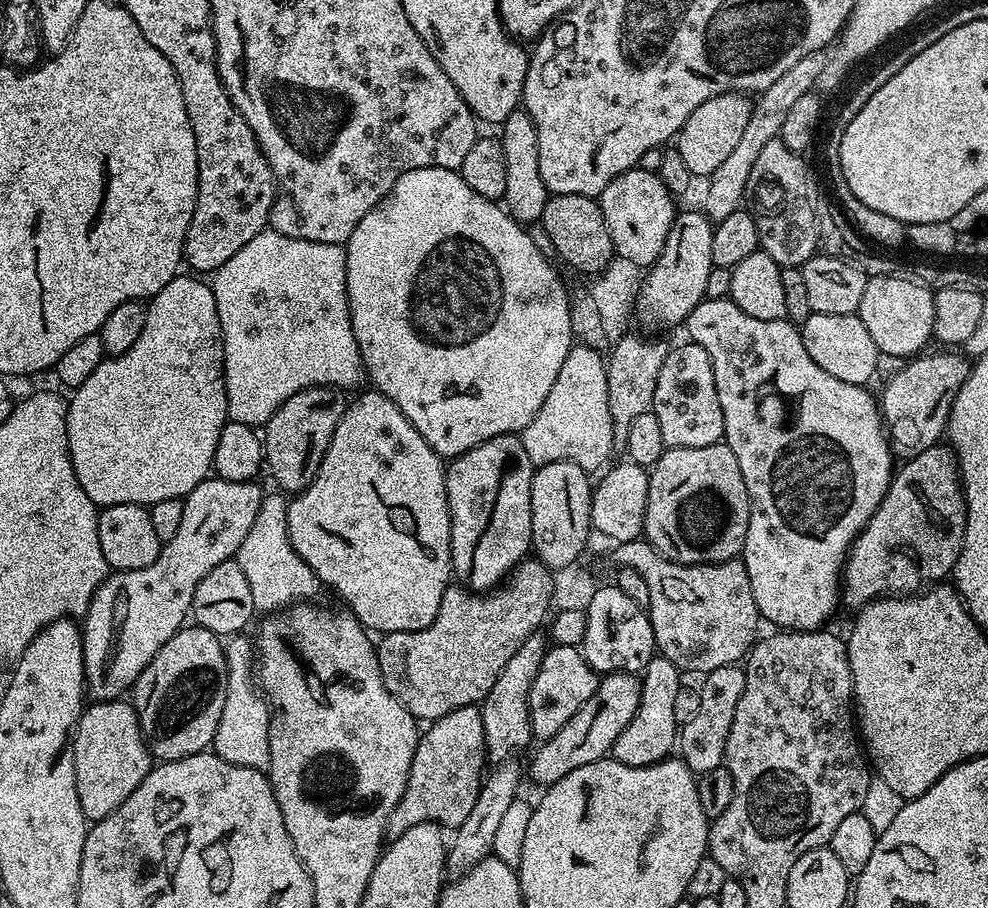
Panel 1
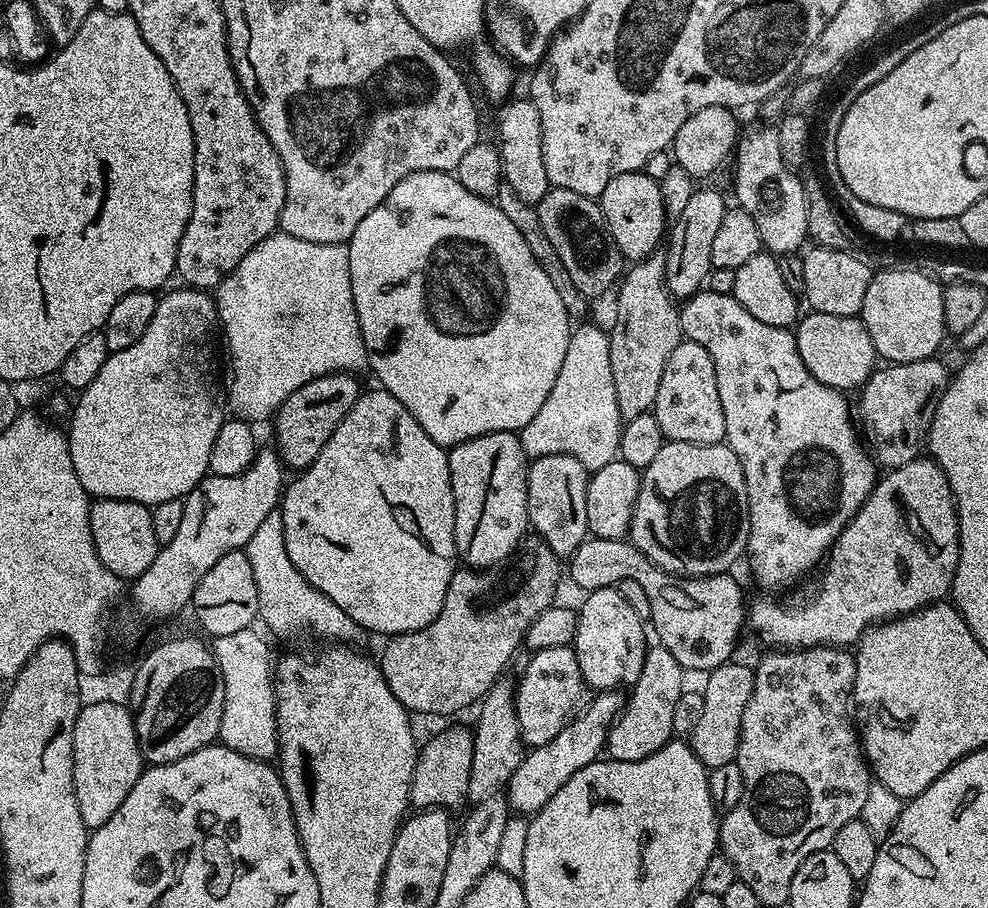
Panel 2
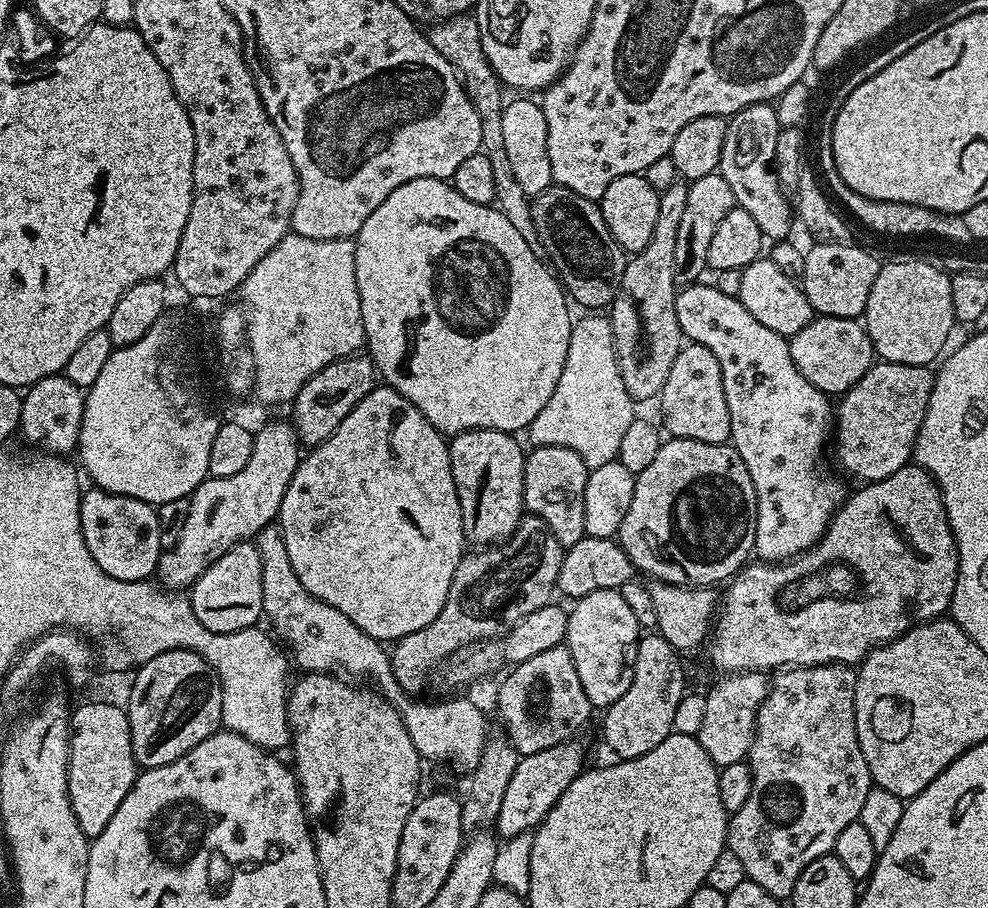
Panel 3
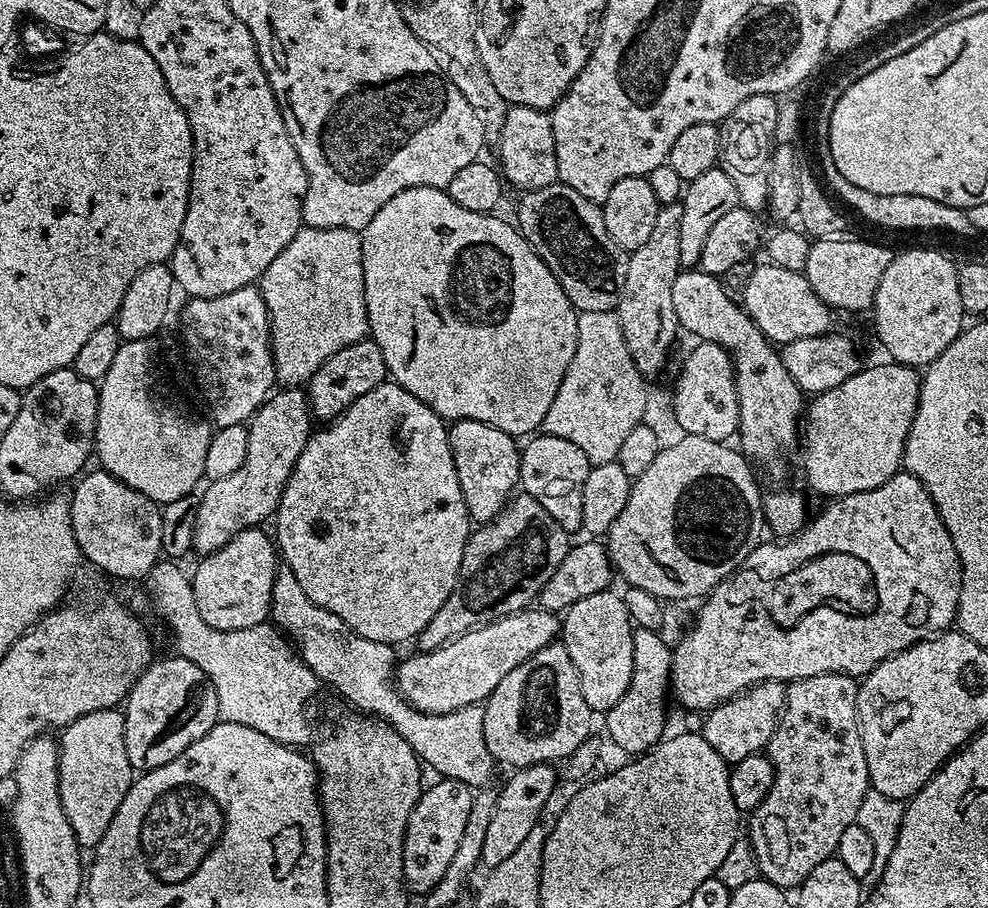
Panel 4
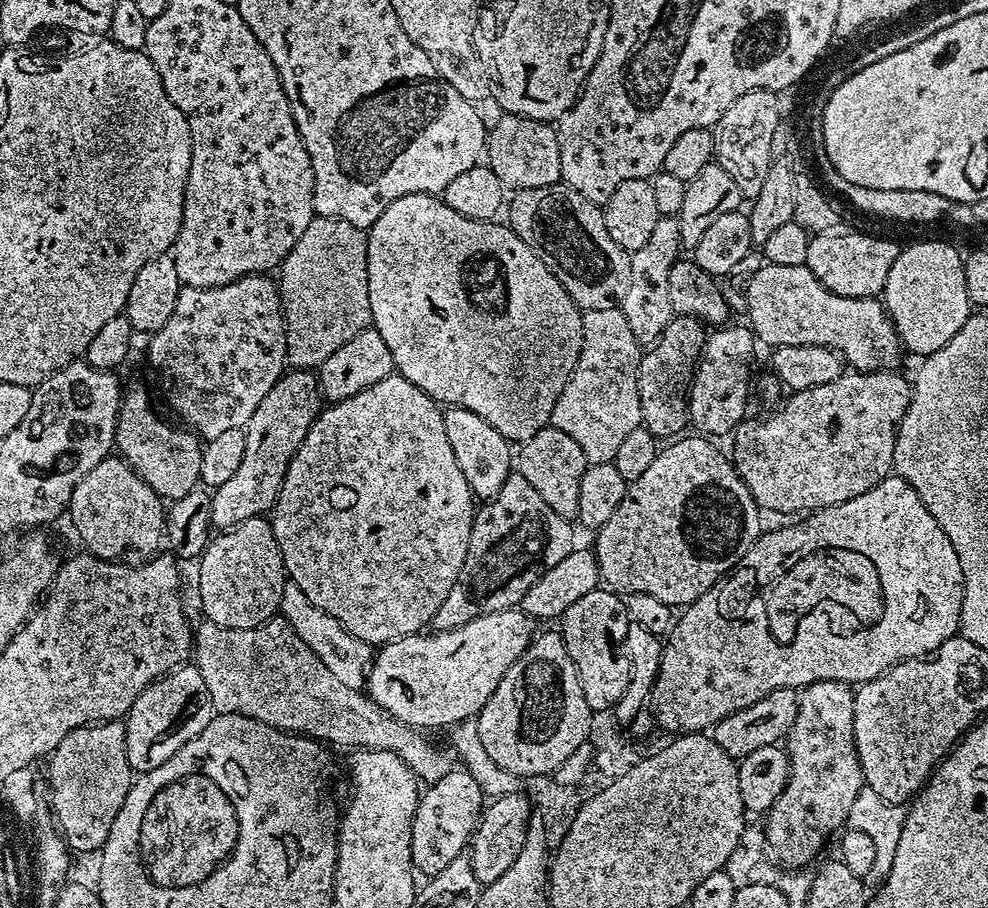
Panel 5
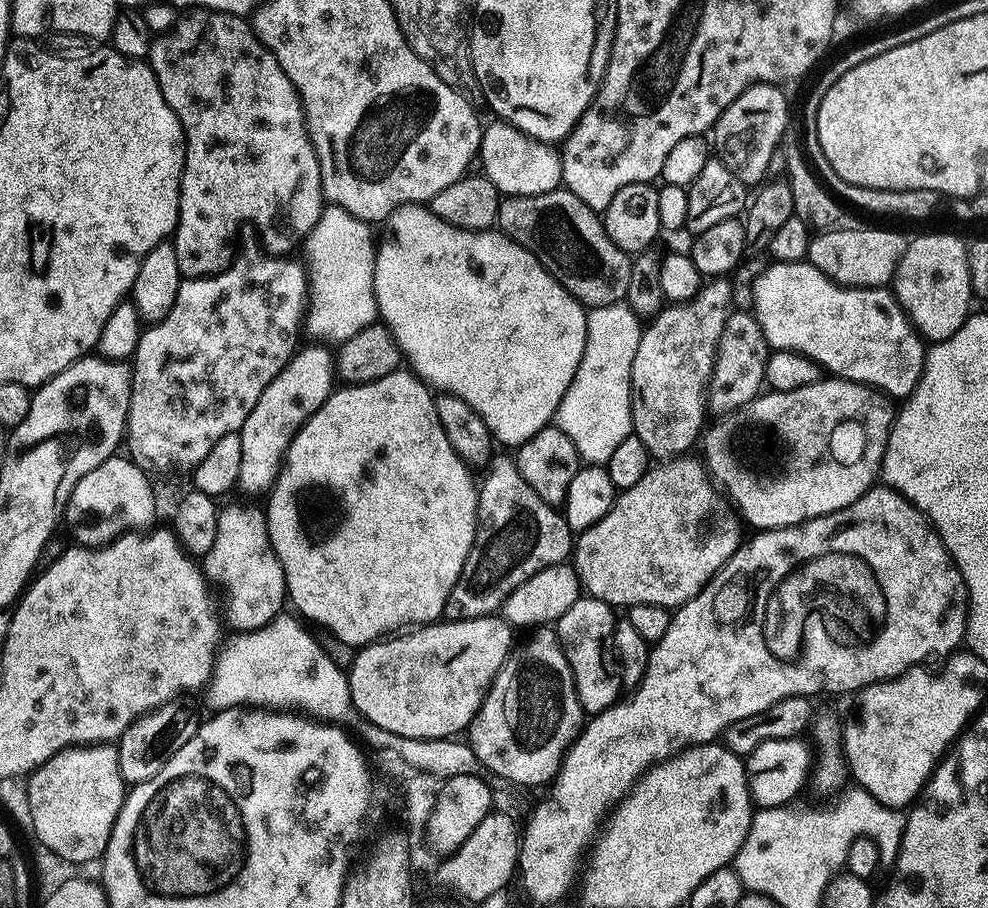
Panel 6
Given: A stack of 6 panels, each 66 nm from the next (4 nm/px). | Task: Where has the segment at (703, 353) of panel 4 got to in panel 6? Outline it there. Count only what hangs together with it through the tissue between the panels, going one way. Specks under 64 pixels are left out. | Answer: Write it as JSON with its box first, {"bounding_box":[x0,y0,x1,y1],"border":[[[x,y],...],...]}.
{"bounding_box":[706,311,770,414],"border":[[[751,311],[729,312],[721,337],[718,338],[716,358],[706,389],[706,408],[709,413],[727,414],[748,407],[751,400],[761,395],[764,383],[764,367],[770,349],[755,315]]]}

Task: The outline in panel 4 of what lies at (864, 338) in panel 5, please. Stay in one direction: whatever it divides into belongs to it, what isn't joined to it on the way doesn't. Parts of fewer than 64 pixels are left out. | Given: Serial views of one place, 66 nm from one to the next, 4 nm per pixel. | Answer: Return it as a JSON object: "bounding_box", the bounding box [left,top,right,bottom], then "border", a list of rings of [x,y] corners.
{"bounding_box":[742,262,833,346],"border":[[[767,262],[758,263],[750,274],[750,282],[746,282],[742,293],[742,307],[753,322],[762,330],[767,340],[777,346],[794,342],[797,338],[814,338],[827,336],[833,331],[833,309],[829,308],[810,286],[803,272],[782,270],[782,266],[774,266]]]}

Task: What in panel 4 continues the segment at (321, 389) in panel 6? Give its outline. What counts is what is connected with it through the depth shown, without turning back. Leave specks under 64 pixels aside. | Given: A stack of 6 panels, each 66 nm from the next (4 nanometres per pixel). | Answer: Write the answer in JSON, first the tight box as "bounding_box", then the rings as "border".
{"bounding_box":[192,386,314,557],"border":[[[284,386],[279,390],[269,395],[247,425],[250,447],[246,450],[246,462],[235,474],[211,481],[208,489],[199,493],[192,547],[197,553],[200,551],[201,557],[226,546],[234,534],[261,527],[263,520],[271,521],[280,505],[282,490],[313,431],[314,417],[303,387]]]}

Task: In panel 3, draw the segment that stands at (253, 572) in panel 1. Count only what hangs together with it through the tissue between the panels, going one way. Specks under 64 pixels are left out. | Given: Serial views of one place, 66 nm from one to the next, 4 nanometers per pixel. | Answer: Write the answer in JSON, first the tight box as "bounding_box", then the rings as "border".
{"bounding_box":[254,527,490,774],"border":[[[279,527],[262,529],[254,543],[262,558],[264,616],[272,623],[271,631],[283,641],[286,648],[288,643],[287,651],[295,667],[297,664],[301,668],[299,671],[304,674],[323,672],[351,678],[356,682],[367,682],[390,706],[394,706],[421,761],[437,760],[440,764],[452,764],[453,770],[461,774],[472,772],[474,766],[478,766],[478,758],[482,758],[484,741],[490,736],[484,725],[483,710],[464,696],[457,700],[427,704],[420,700],[424,698],[413,698],[404,692],[394,678],[389,649],[381,641],[370,638],[370,634],[358,630],[358,626],[354,626],[354,622],[350,622],[342,610],[334,610],[334,606],[314,598],[302,586],[302,582],[298,582],[298,574],[294,574],[294,566],[290,566],[290,554],[286,554],[286,542]]]}

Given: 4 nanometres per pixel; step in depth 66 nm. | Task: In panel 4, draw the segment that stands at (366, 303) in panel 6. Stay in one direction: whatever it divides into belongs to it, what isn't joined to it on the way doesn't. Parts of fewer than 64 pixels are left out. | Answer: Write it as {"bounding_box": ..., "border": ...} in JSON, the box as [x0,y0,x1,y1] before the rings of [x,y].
{"bounding_box":[258,226,369,386],"border":[[[302,226],[290,246],[266,266],[260,276],[258,287],[266,302],[268,327],[272,333],[272,361],[276,367],[276,378],[284,386],[304,386],[308,379],[338,350],[354,346],[354,342],[369,335],[366,298],[362,282],[361,233],[349,228],[309,228]]]}

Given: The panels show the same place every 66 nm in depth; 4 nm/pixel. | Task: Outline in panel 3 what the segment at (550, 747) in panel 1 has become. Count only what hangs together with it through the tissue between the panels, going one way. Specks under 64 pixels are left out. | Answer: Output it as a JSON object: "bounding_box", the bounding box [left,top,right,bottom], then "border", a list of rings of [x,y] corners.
{"bounding_box":[494,738,584,838],"border":[[[580,738],[567,740],[550,750],[538,750],[538,754],[520,756],[514,775],[510,777],[510,782],[506,785],[506,794],[502,797],[502,810],[498,810],[496,815],[494,828],[496,827],[497,829],[495,828],[495,831],[504,838],[517,836],[523,832],[532,832],[536,825],[542,823],[546,818],[546,814],[554,806],[554,802],[558,802],[558,798],[564,793],[566,786],[570,786],[570,782],[574,782],[574,778],[580,775],[582,771],[580,763],[583,760],[584,744],[580,741]]]}

